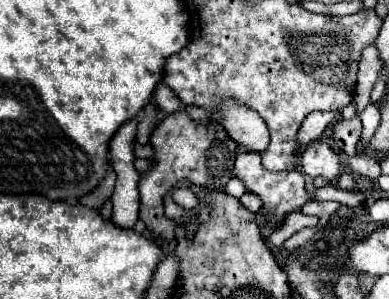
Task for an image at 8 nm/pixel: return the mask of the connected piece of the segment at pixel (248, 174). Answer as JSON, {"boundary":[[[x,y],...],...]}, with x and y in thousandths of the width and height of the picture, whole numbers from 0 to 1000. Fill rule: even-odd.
{"boundary":[[[612,515],[602,548],[602,589],[627,609],[632,642],[658,649],[674,669],[674,716],[689,756],[720,756],[740,729],[740,716],[751,716],[756,702],[776,702],[776,689],[802,669],[802,656],[787,635],[781,589],[766,569],[689,575],[668,542],[668,515]]]}

